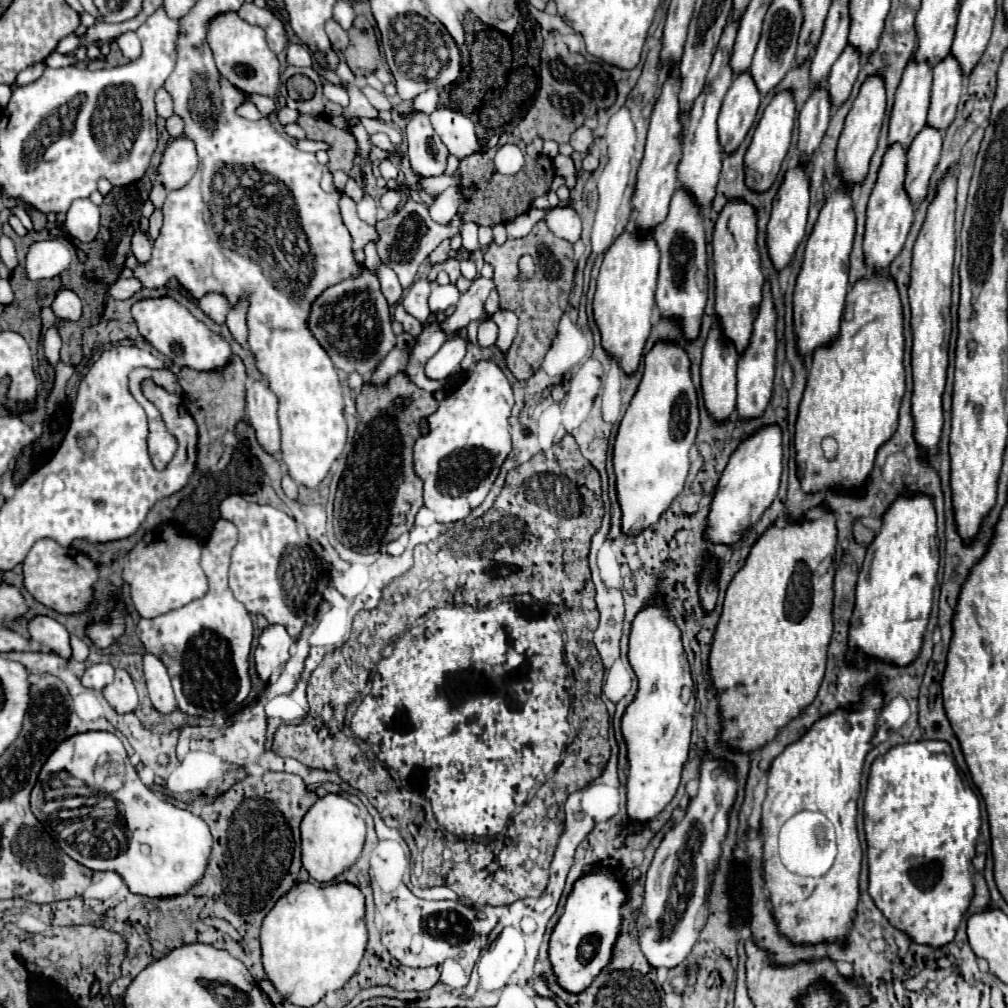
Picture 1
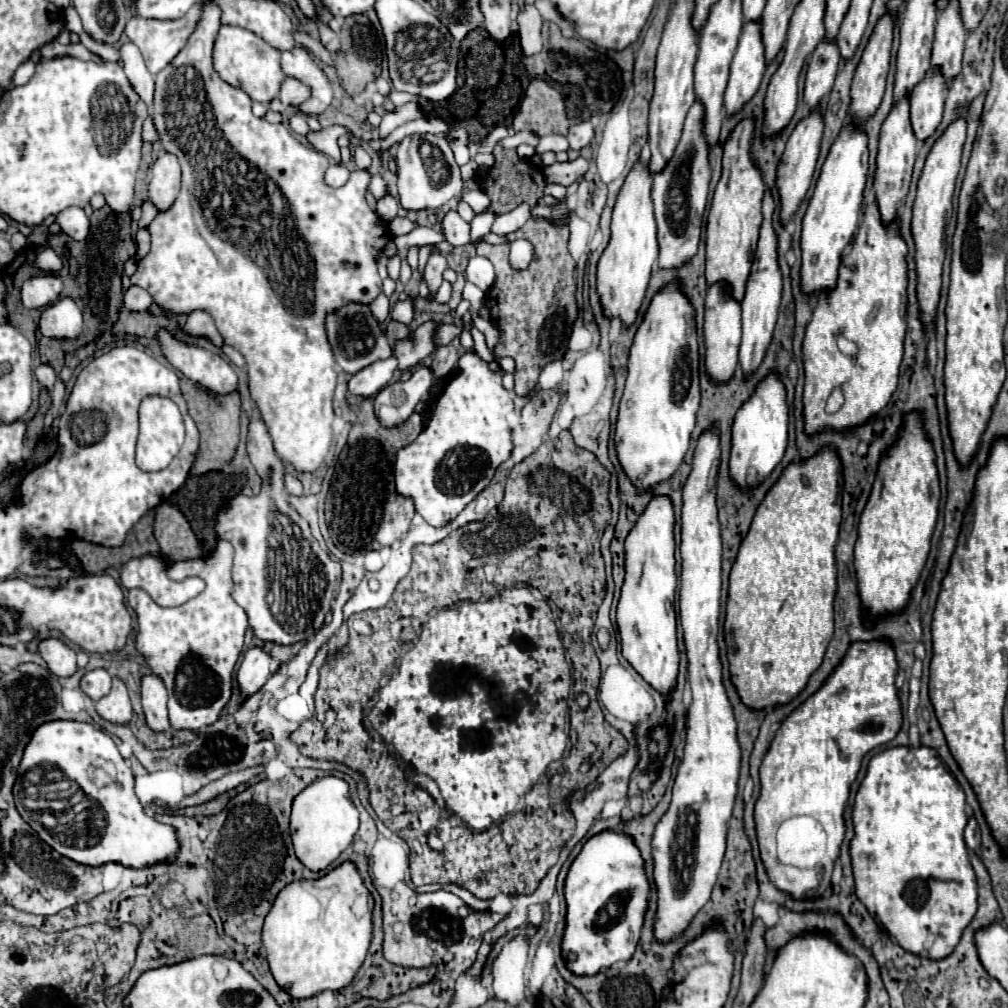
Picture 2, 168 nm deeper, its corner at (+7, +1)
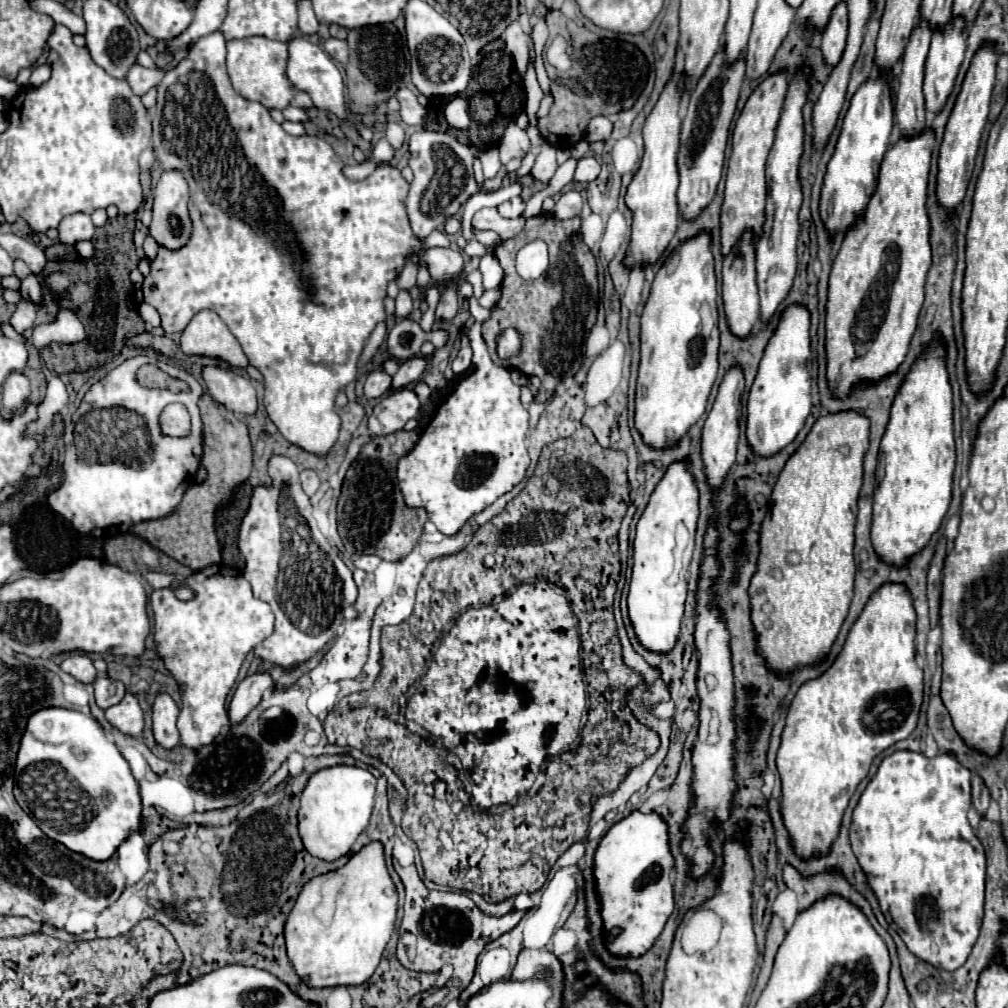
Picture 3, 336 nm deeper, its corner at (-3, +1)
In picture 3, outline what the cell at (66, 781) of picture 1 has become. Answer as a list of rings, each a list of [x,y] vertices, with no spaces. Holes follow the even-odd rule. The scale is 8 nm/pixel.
[[[51,707],[31,715],[27,729],[21,737],[21,747],[15,767],[15,799],[39,825],[39,829],[63,843],[67,849],[85,855],[93,861],[107,861],[113,857],[115,847],[123,843],[133,831],[141,827],[141,797],[139,783],[131,773],[129,763],[101,731],[93,717],[87,717],[73,709]]]

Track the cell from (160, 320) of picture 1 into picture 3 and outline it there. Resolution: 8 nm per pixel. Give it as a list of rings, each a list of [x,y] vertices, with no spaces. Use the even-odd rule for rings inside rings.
[[[205,365],[203,367],[203,381],[207,385],[209,395],[231,409],[233,413],[243,413],[251,415],[257,409],[257,397],[255,389],[249,379],[235,375],[229,369],[215,367],[215,365]]]

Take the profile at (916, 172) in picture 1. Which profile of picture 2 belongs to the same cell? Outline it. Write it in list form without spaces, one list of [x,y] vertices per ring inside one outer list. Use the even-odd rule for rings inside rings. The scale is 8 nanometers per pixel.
[[[931,67],[929,75],[925,75],[925,79],[921,79],[921,83],[917,83],[913,89],[911,125],[919,141],[925,141],[929,135],[933,135],[941,123],[947,87],[947,79],[941,75],[941,71],[937,67]]]

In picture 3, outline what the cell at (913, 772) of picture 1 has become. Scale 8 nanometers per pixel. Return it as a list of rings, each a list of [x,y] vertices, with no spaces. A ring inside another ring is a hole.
[[[895,751],[881,761],[853,811],[851,847],[877,901],[887,903],[887,913],[903,931],[899,935],[907,949],[945,971],[955,971],[967,961],[983,919],[985,851],[969,825],[969,807],[971,773],[957,759],[943,759],[943,753],[925,757],[915,751]]]

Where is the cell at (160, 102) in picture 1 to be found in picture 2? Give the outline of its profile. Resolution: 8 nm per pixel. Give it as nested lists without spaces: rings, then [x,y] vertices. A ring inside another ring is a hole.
[[[133,43],[121,45],[119,51],[121,51],[121,61],[123,61],[123,69],[125,69],[125,75],[127,75],[129,83],[133,85],[135,93],[151,107],[155,81],[153,81],[153,75],[149,73],[149,69],[145,67],[141,51]]]

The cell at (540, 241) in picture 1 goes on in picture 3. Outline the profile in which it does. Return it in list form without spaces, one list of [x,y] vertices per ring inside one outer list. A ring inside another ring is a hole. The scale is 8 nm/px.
[[[539,215],[529,219],[525,229],[515,237],[501,241],[495,249],[495,255],[505,271],[501,299],[493,307],[491,319],[483,323],[483,337],[491,349],[493,359],[501,367],[513,367],[525,375],[537,375],[541,379],[541,389],[535,395],[535,403],[545,403],[555,385],[563,375],[575,373],[583,361],[585,337],[595,325],[597,305],[599,305],[599,287],[597,287],[597,265],[595,257],[587,249],[579,233],[581,219],[573,217],[559,221],[551,215]],[[543,239],[549,245],[549,269],[537,281],[525,281],[515,271],[515,253],[529,241]],[[505,329],[517,329],[523,335],[523,347],[519,355],[501,359],[497,355],[497,339]]]

